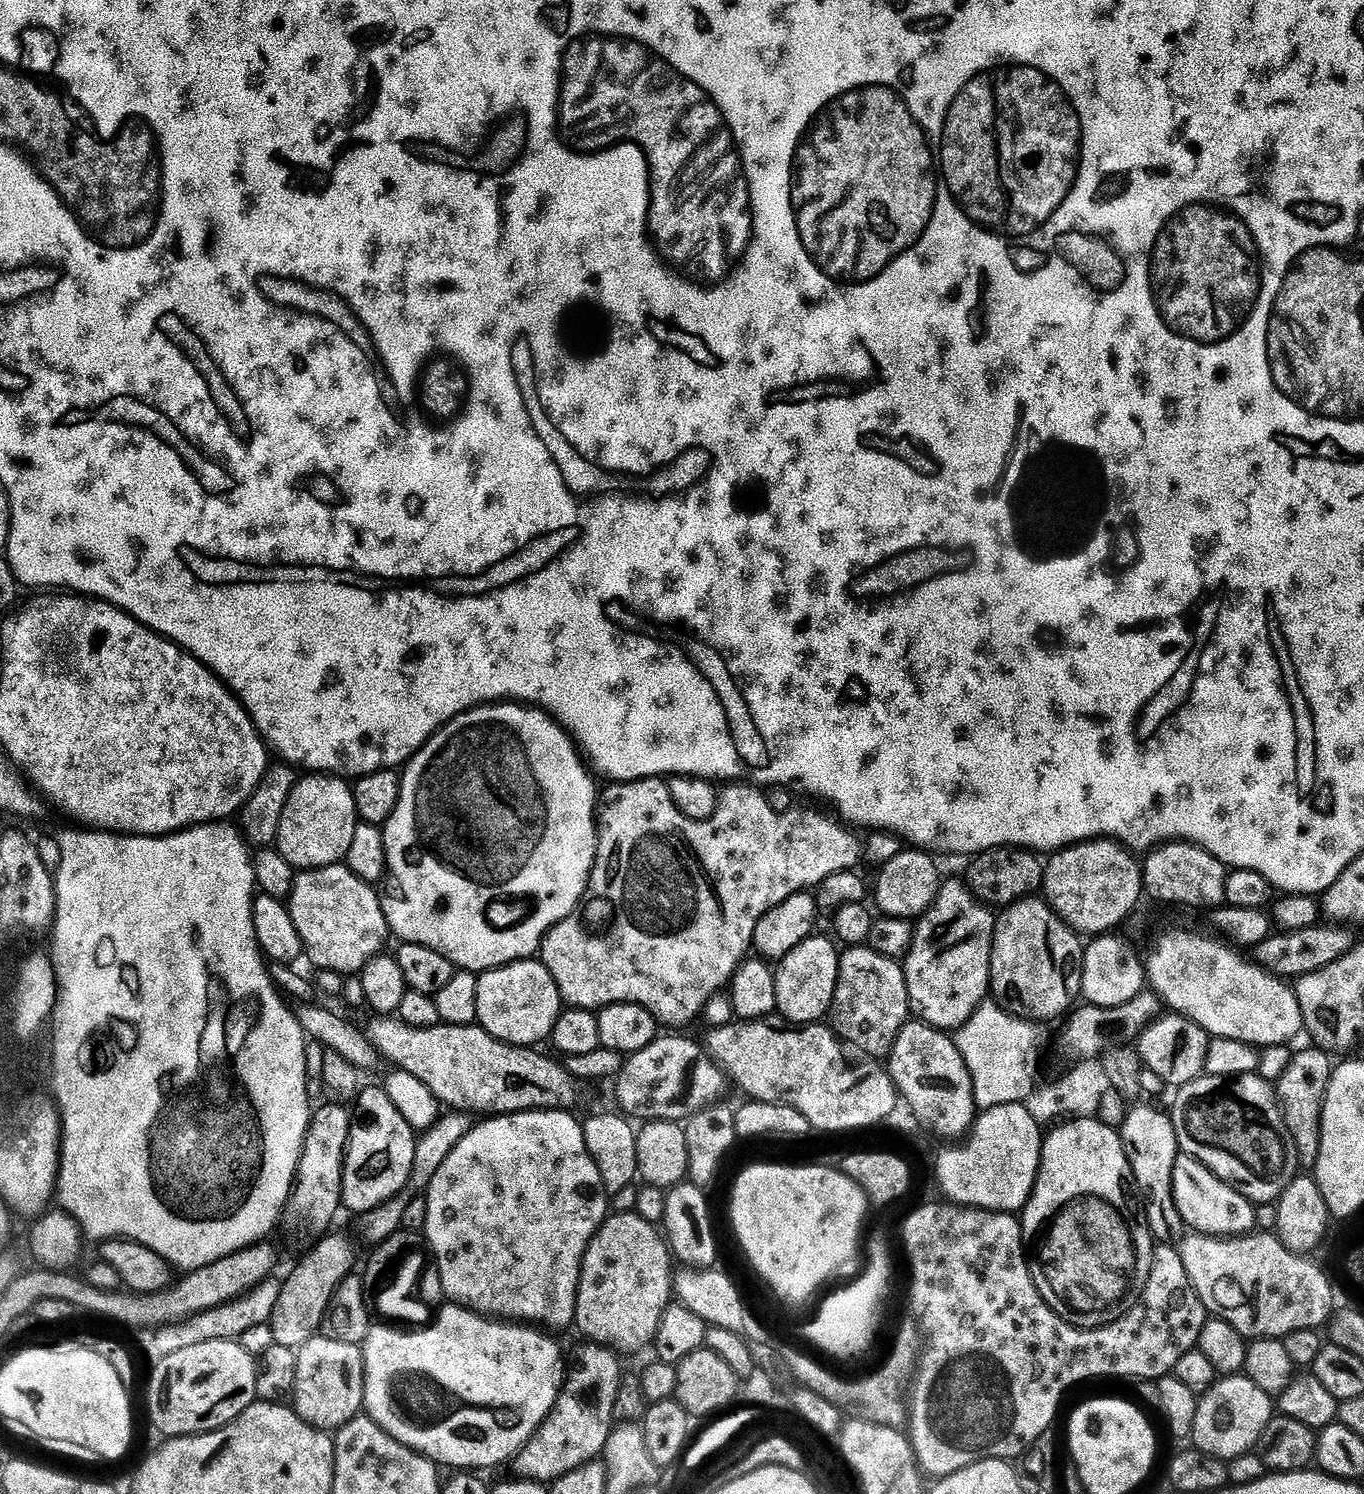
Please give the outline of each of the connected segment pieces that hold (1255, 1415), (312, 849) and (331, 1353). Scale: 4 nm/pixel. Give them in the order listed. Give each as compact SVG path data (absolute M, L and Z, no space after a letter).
M1237 1374L1217 1379L1209 1392L1199 1397L1190 1440L1199 1452L1217 1456L1225 1462L1247 1456L1262 1438L1262 1430L1274 1415L1274 1400L1247 1375Z
M308 774L297 779L293 786L282 810L274 847L297 870L339 864L347 857L357 823L352 784L347 779L331 774Z
M317 1334L296 1349L296 1357L298 1374L294 1374L290 1404L304 1421L332 1434L361 1415L364 1406L364 1349L361 1345L334 1342L334 1338Z

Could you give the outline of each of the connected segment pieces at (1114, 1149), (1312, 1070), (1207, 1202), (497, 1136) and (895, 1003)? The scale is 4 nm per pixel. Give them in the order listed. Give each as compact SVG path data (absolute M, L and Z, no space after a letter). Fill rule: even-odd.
M1074 1118L1069 1124L1056 1128L1045 1135L1040 1150L1040 1173L1036 1175L1036 1186L1028 1200L1029 1209L1036 1208L1032 1216L1040 1220L1041 1229L1054 1226L1058 1208L1074 1198L1096 1198L1110 1202L1110 1206L1138 1206L1138 1193L1132 1181L1130 1162L1117 1129L1104 1125L1098 1119ZM1084 1146L1084 1156L1080 1154ZM1060 1152L1076 1152L1072 1158L1052 1156Z
M1315 1046L1307 1047L1285 1066L1280 1081L1275 1081L1274 1091L1288 1137L1292 1139L1292 1145L1296 1147L1296 1159L1299 1167L1304 1170L1312 1170L1316 1167L1316 1159L1320 1153L1320 1123L1334 1060L1325 1049Z
M1183 1154L1174 1162L1173 1200L1178 1214L1192 1232L1207 1236L1247 1236L1257 1227L1257 1205L1225 1180L1219 1180L1209 1168L1202 1166L1202 1162Z
M533 1110L531 1112L510 1112L507 1114L497 1114L491 1118L485 1119L485 1124L477 1123L470 1130L470 1134L466 1134L466 1138L462 1138L462 1142L458 1142L458 1146L454 1146L454 1150L446 1158L446 1162L442 1162L442 1166L438 1170L438 1174L434 1174L434 1178L430 1182L426 1193L428 1201L428 1213L426 1214L426 1222L422 1229L423 1235L428 1235L428 1244L432 1247L432 1256L434 1266L442 1274L442 1290L445 1297L451 1303L459 1304L462 1308L468 1308L472 1312L478 1312L482 1316L489 1318L503 1318L509 1322L527 1322L532 1326L543 1326L548 1330L556 1330L552 1328L572 1328L576 1318L576 1295L578 1294L578 1286L580 1285L580 1267L584 1261L584 1255L588 1249L588 1244L594 1238L594 1234L600 1229L606 1217L610 1212L610 1196L604 1190L602 1182L602 1174L598 1174L598 1166L594 1162L594 1158L590 1158L590 1150L586 1150L586 1138L584 1137L583 1123L572 1117L573 1113L568 1110Z
M867 946L845 947L840 953L838 986L832 999L832 1031L845 1045L853 1049L861 1048L864 1051L861 1053L869 1057L884 1058L889 1055L899 1032L909 1020L910 1009L903 963L886 958Z

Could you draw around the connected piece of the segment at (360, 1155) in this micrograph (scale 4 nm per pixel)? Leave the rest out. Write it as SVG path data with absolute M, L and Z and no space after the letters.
M365 1087L354 1106L354 1123L350 1130L348 1149L344 1155L342 1174L343 1207L353 1214L369 1212L390 1198L401 1195L410 1182L414 1170L414 1150L417 1133L398 1112L383 1087Z

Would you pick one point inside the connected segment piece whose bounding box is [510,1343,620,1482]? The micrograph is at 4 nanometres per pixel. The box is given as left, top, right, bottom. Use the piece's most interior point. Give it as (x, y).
(575, 1432)

